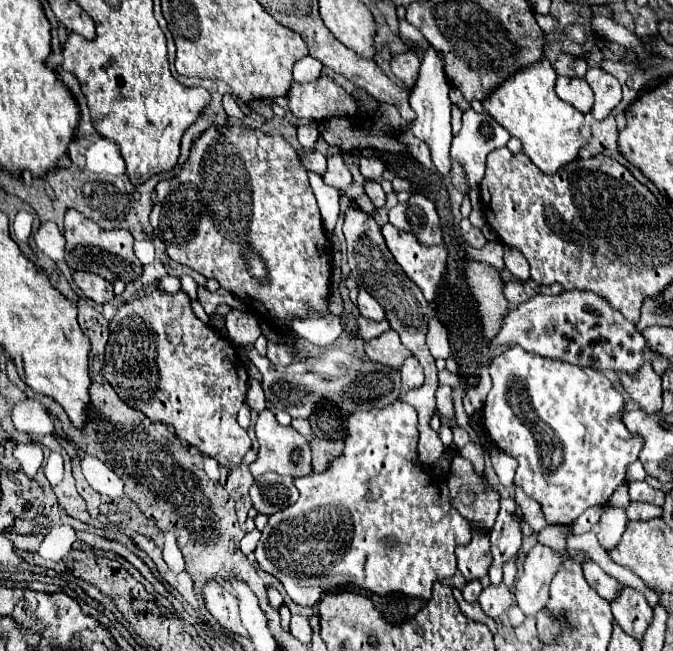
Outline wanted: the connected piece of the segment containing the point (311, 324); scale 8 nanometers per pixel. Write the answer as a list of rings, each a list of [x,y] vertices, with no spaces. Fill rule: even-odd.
[[[329,312],[323,318],[297,320],[293,324],[293,330],[317,346],[331,346],[341,336],[343,326],[341,326],[341,320]]]

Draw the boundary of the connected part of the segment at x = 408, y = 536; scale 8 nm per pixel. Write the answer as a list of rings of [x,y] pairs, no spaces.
[[[393,402],[383,410],[369,410],[369,412],[353,412],[347,416],[347,426],[345,426],[345,448],[341,452],[341,456],[329,460],[327,470],[325,472],[311,472],[307,476],[295,478],[293,484],[299,490],[299,498],[295,504],[287,506],[285,510],[269,516],[267,526],[261,532],[261,540],[255,548],[255,560],[259,564],[259,568],[263,572],[269,572],[271,576],[275,576],[283,590],[287,592],[287,596],[303,606],[303,608],[313,608],[323,594],[333,592],[335,588],[341,586],[357,586],[363,588],[367,592],[379,594],[379,596],[387,596],[391,592],[401,592],[407,594],[411,598],[421,598],[421,600],[429,600],[431,598],[431,586],[437,580],[443,578],[451,578],[457,572],[457,556],[455,556],[455,548],[457,546],[465,546],[471,540],[471,526],[467,524],[467,520],[451,506],[451,498],[449,498],[449,489],[447,486],[447,476],[437,474],[435,470],[425,468],[427,464],[419,462],[417,456],[417,440],[419,440],[419,432],[417,432],[417,412],[415,408],[411,408],[405,402]]]

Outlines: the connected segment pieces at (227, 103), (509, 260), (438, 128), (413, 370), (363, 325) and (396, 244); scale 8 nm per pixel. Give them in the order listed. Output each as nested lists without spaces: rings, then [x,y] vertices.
[[[225,94],[225,96],[223,96],[223,108],[225,108],[225,112],[227,112],[231,118],[237,118],[237,120],[243,120],[243,118],[245,118],[243,110],[237,106],[237,102],[235,102],[235,98],[233,98],[231,94]]]
[[[505,246],[505,266],[507,270],[519,278],[519,280],[529,280],[529,264],[525,260],[525,256],[513,248],[513,246]]]
[[[401,38],[401,42],[405,44],[407,52],[421,52],[421,60],[419,60],[419,74],[417,80],[413,84],[413,88],[409,90],[409,104],[417,114],[415,124],[411,126],[411,132],[415,136],[419,136],[419,140],[423,140],[429,148],[431,148],[431,160],[435,170],[441,176],[447,176],[451,172],[451,158],[449,158],[449,146],[451,146],[451,100],[449,100],[449,90],[451,90],[451,82],[445,74],[445,60],[443,60],[443,52],[433,48],[431,44],[427,48],[415,44],[415,42],[407,42]]]
[[[409,356],[401,366],[401,378],[407,388],[419,388],[423,384],[423,370],[419,368],[419,362],[415,356]]]
[[[359,318],[359,338],[365,340],[365,342],[367,340],[373,340],[375,336],[379,336],[383,332],[387,332],[387,328],[391,328],[387,324],[387,320],[373,322],[373,320],[367,320],[367,318]]]
[[[385,224],[381,232],[397,264],[423,290],[423,296],[433,302],[447,266],[445,246],[423,246],[415,240],[415,236],[397,230],[391,224]]]

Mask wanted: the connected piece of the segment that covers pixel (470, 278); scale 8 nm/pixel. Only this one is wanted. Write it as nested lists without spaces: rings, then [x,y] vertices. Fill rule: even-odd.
[[[467,262],[465,268],[467,282],[473,298],[477,300],[477,308],[483,322],[485,344],[499,332],[503,318],[507,314],[507,300],[503,296],[503,282],[499,272],[493,266],[481,262]]]

